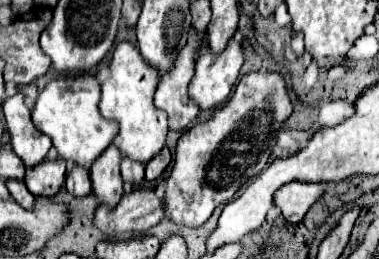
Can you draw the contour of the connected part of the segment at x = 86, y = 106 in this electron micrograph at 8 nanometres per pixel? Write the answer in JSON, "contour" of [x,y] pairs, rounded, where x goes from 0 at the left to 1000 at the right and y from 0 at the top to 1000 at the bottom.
{"contour":[[[237,286],[206,293],[195,309],[137,309],[95,386],[84,471],[106,510],[137,533],[137,564],[153,579],[153,602],[179,625],[179,641],[237,649],[311,517],[311,479],[264,448],[259,394],[264,324]]]}

